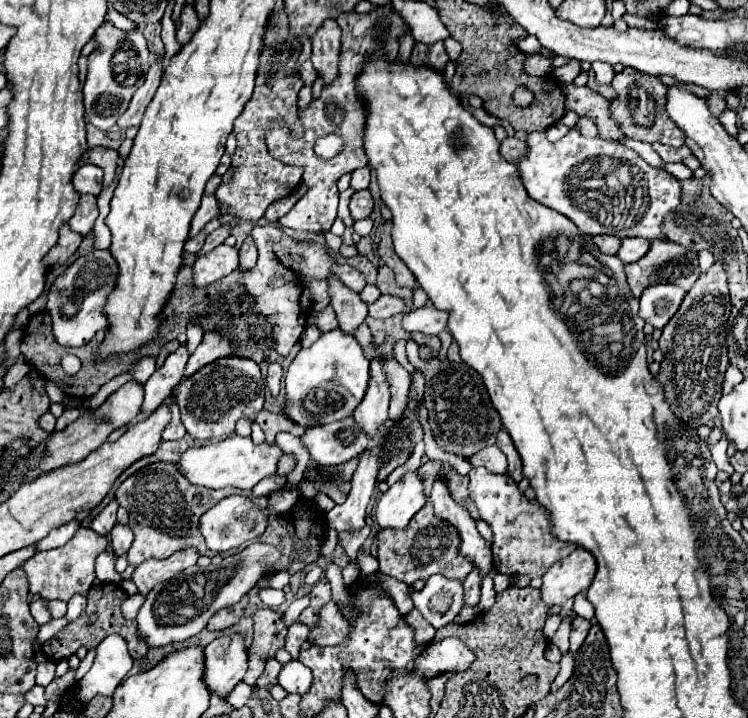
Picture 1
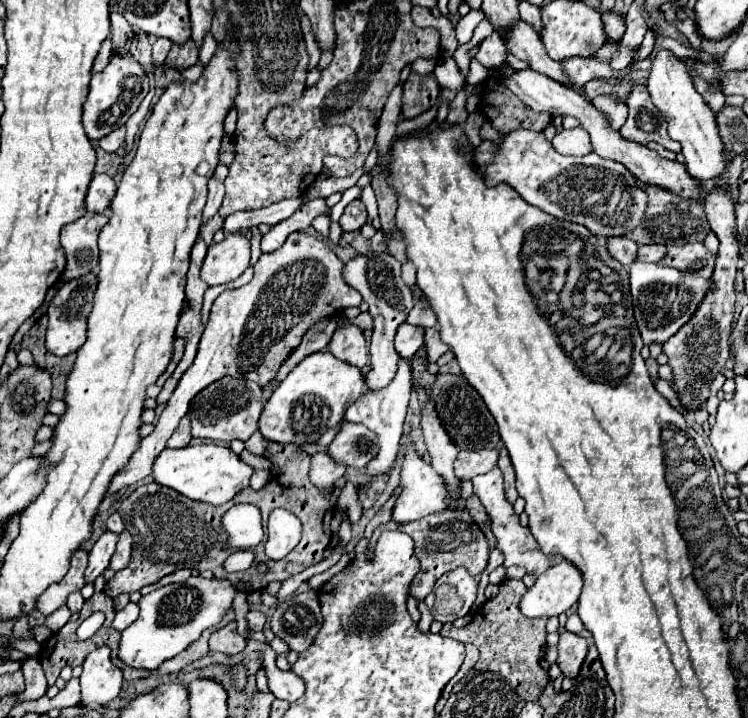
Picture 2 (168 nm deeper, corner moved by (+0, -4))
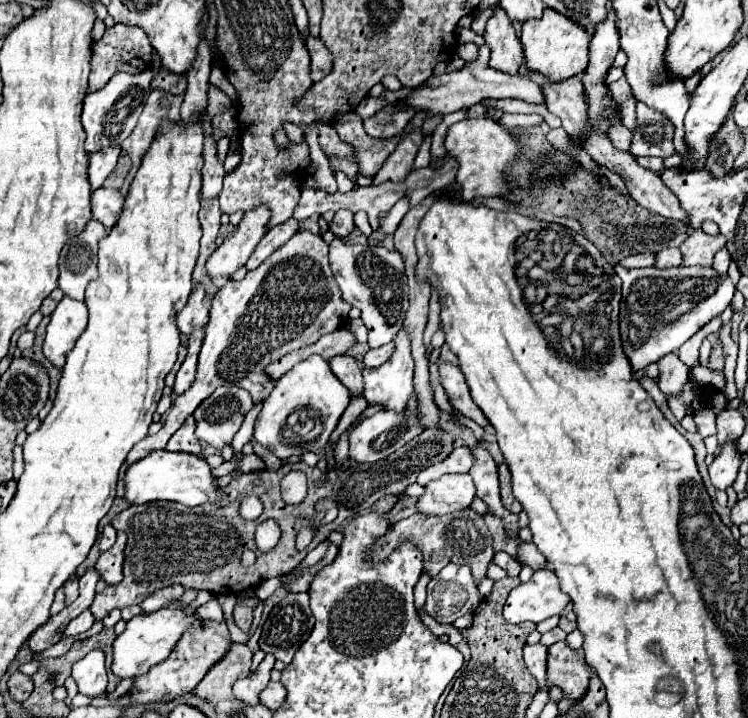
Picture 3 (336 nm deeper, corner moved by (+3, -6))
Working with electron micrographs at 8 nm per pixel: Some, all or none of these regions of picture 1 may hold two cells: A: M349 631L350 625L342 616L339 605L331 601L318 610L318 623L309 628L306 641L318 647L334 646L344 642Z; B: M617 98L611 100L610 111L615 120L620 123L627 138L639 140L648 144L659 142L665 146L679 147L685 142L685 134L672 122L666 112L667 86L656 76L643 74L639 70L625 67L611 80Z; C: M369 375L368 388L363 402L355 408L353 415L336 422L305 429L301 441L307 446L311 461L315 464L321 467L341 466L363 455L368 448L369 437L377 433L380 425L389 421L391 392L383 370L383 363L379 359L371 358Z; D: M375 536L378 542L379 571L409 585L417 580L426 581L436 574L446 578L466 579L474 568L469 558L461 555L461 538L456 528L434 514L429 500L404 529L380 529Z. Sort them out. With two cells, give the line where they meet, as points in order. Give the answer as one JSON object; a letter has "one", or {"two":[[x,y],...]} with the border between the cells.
{"A":"one","B":"one","C":{"two":[[353,415],[355,422],[369,436]]},"D":"one"}

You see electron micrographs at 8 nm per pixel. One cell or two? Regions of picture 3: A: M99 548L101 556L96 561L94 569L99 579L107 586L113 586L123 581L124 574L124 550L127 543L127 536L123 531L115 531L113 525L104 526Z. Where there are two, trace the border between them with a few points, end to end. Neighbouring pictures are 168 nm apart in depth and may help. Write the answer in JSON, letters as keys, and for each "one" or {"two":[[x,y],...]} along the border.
{"A":{"two":[[116,531],[115,539],[110,548],[101,553]]}}

